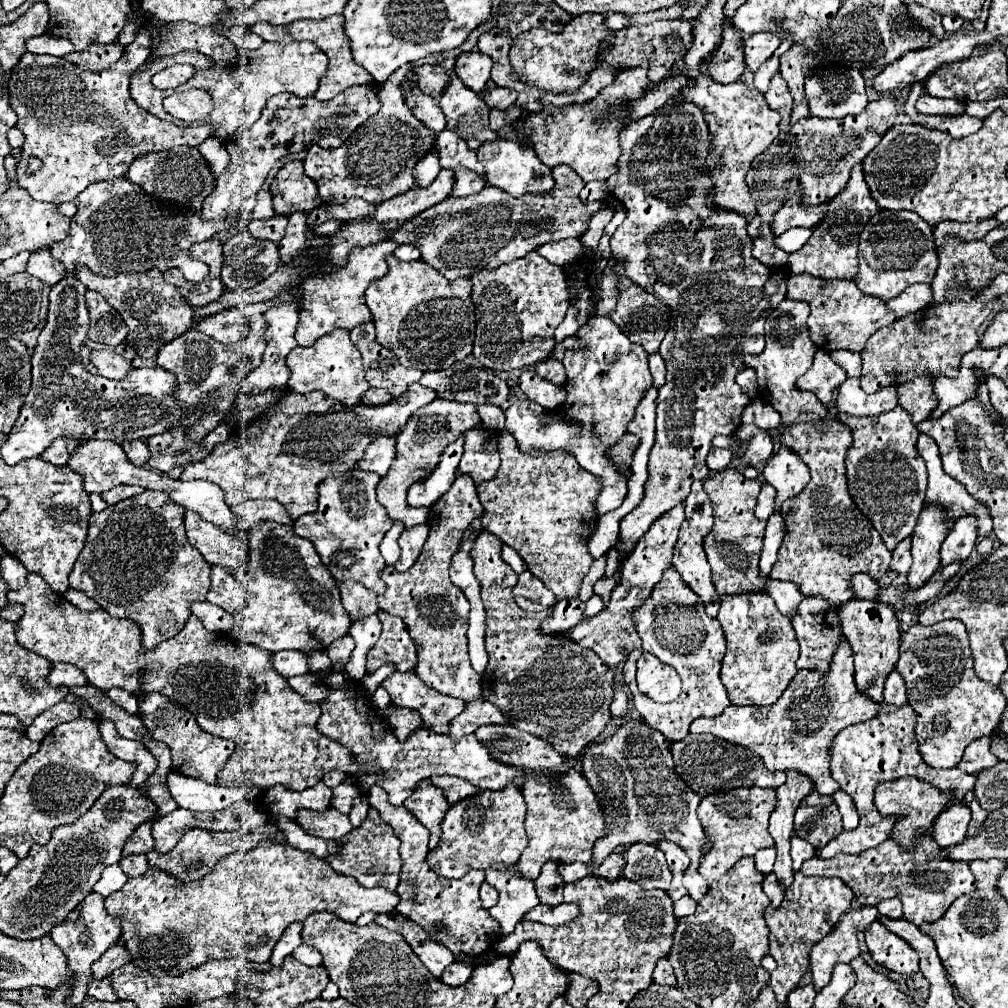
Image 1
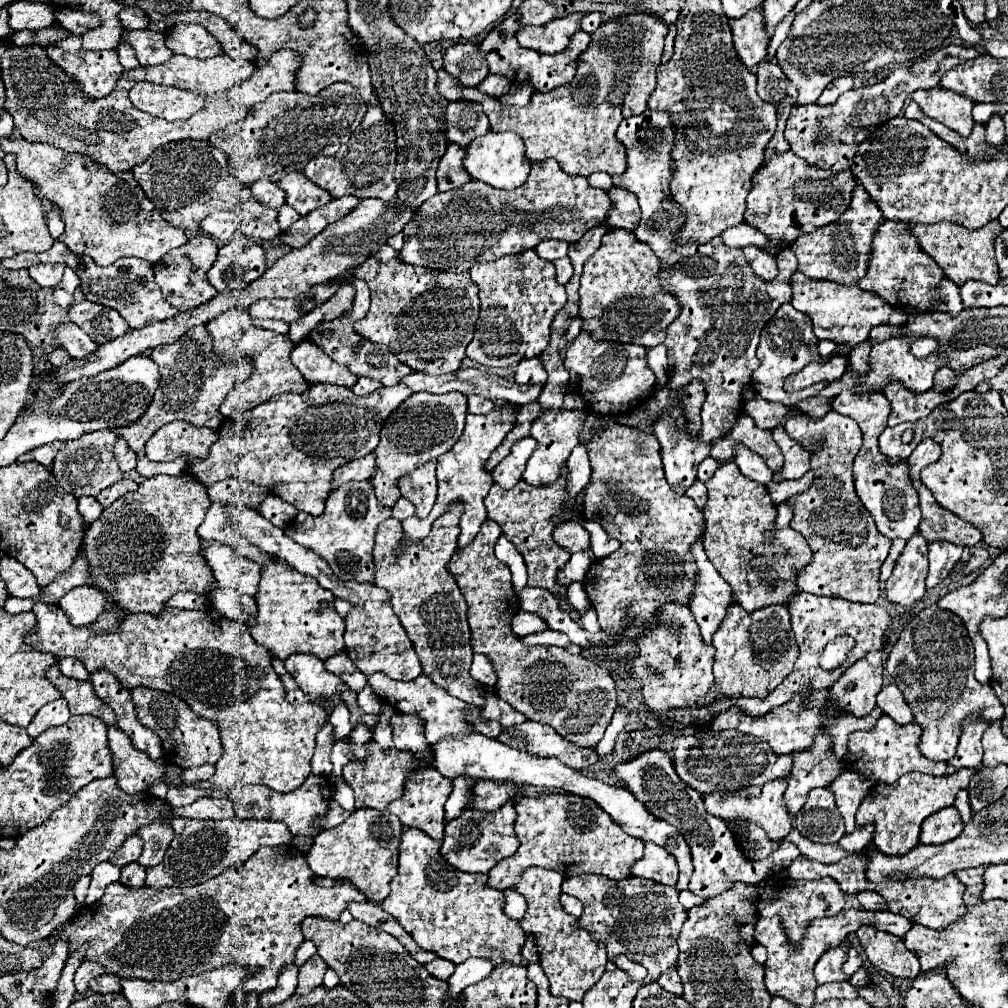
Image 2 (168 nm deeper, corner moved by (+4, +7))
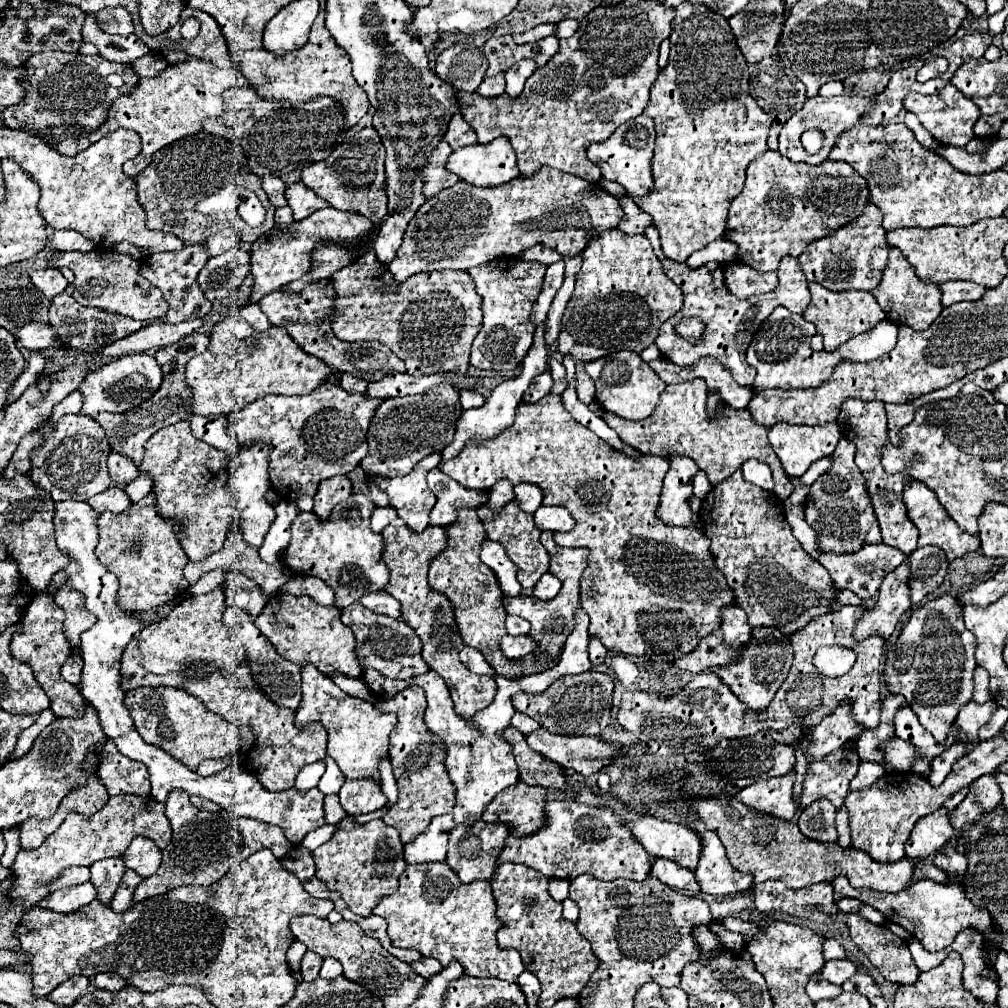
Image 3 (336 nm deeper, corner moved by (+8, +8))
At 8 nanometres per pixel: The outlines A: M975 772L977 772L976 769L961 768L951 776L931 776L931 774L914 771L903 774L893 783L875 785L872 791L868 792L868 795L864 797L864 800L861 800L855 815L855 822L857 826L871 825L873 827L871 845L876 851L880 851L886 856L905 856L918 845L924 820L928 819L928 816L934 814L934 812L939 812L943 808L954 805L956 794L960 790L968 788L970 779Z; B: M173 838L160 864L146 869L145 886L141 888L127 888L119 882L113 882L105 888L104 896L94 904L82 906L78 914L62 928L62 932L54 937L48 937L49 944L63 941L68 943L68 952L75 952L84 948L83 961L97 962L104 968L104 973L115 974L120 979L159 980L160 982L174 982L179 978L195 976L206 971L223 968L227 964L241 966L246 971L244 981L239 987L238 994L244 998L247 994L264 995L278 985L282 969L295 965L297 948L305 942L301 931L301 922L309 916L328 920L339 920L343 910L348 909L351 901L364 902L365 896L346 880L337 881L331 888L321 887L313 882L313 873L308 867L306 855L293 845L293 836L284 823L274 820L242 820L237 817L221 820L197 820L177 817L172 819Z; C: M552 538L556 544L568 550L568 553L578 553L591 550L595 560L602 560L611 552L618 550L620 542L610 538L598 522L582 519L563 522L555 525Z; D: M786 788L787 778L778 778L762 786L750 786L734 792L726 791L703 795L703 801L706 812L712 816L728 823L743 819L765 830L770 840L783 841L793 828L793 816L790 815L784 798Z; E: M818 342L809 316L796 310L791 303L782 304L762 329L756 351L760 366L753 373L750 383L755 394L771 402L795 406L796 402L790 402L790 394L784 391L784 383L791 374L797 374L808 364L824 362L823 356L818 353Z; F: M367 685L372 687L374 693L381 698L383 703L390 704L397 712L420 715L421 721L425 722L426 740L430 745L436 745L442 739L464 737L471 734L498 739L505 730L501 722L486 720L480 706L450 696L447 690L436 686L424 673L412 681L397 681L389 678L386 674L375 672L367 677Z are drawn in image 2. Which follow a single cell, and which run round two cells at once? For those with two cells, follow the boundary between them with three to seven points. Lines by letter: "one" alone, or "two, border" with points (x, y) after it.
A: one
B: two, border (292, 843), (262, 845), (241, 863), (231, 865), (219, 874), (193, 886), (145, 886)
C: two, border (581, 521), (582, 527), (590, 537), (591, 549)
D: one
E: one
F: one

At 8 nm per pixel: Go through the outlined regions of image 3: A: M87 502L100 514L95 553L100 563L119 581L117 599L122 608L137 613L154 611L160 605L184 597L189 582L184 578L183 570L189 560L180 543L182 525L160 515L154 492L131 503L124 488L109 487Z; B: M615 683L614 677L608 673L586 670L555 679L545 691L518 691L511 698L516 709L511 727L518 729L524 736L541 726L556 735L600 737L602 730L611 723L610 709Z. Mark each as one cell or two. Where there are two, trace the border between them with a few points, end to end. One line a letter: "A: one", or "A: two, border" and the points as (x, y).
A: two, border (131, 503), (120, 512), (104, 511), (100, 514)
B: two, border (516, 711), (523, 712), (540, 725)

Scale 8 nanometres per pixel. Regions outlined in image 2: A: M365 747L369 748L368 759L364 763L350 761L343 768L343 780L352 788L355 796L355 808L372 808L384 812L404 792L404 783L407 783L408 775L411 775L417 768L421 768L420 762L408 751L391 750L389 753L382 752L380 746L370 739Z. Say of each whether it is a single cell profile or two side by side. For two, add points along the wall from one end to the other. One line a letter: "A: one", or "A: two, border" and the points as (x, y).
A: one

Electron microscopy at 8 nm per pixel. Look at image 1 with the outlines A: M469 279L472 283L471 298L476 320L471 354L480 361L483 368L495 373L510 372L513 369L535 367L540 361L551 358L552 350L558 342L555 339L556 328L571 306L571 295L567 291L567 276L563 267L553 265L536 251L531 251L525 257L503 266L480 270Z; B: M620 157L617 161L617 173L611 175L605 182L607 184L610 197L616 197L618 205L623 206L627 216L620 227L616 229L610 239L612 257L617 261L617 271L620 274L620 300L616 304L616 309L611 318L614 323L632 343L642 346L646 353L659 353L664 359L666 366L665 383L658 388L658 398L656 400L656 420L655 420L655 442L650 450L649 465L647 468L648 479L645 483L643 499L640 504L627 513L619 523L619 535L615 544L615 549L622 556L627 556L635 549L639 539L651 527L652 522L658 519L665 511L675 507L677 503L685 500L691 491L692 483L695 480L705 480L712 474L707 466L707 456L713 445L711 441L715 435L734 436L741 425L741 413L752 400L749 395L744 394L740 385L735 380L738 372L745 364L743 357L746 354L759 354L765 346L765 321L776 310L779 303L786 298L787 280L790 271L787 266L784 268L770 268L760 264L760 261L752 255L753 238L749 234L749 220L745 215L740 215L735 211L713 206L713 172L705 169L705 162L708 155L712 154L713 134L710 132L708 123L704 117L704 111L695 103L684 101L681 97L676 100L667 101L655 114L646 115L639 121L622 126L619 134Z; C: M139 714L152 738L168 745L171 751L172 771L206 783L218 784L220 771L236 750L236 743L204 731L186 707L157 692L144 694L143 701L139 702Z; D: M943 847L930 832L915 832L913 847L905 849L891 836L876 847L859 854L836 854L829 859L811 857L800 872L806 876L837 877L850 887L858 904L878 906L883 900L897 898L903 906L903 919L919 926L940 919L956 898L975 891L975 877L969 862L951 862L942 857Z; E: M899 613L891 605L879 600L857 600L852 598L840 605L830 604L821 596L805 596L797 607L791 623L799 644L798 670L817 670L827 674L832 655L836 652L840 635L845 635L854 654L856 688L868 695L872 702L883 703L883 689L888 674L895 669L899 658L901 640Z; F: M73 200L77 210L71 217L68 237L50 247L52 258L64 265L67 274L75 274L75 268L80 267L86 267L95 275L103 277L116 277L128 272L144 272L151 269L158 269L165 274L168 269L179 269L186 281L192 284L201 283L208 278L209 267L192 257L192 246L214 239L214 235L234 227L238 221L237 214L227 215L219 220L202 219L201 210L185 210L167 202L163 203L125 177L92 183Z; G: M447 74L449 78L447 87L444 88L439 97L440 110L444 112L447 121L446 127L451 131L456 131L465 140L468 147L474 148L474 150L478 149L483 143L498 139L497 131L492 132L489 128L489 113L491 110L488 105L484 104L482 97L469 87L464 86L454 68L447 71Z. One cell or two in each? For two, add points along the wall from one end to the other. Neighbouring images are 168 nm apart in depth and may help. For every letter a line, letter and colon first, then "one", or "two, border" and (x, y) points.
A: one
B: two, border (617, 262), (631, 280), (657, 297), (670, 311), (670, 324), (658, 352)
C: one
D: one
E: two, border (836, 605), (839, 626), (843, 634)
F: one
G: one

